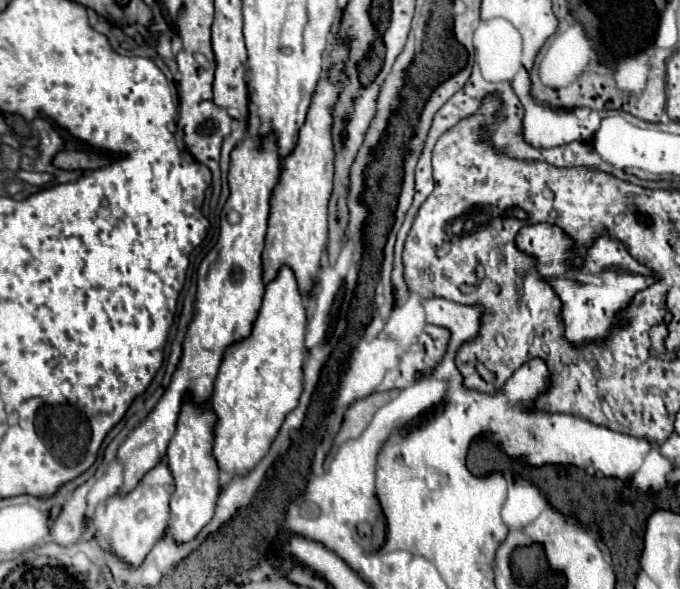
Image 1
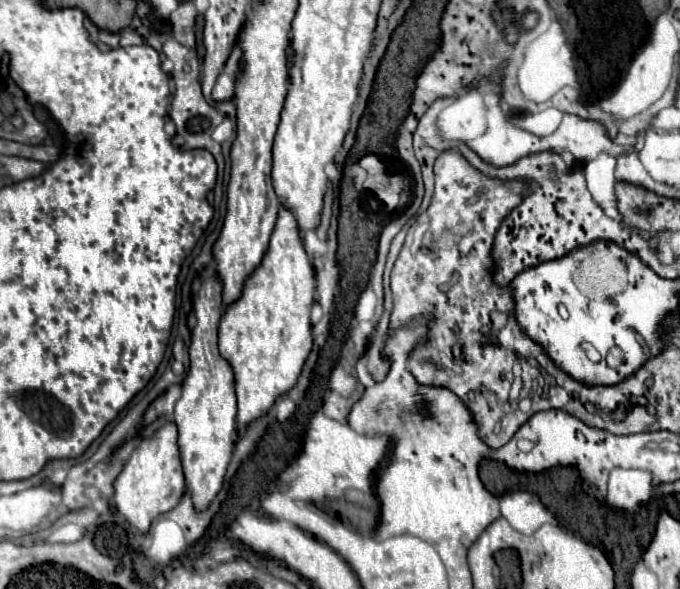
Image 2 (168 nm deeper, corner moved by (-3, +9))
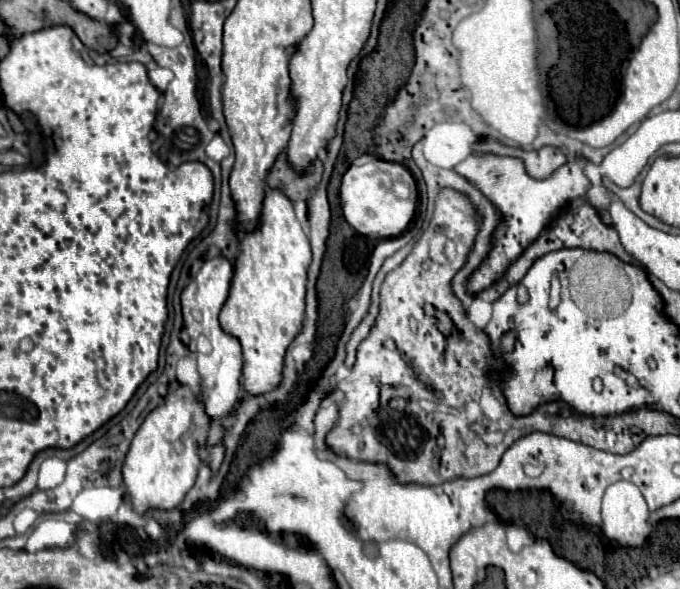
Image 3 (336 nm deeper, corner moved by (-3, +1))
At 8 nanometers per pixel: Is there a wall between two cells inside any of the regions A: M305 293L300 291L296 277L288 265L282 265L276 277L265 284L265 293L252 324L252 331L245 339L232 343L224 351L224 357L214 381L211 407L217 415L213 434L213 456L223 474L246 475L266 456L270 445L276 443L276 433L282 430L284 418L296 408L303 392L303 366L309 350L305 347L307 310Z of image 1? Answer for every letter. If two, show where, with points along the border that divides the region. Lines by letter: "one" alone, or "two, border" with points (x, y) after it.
A: one

